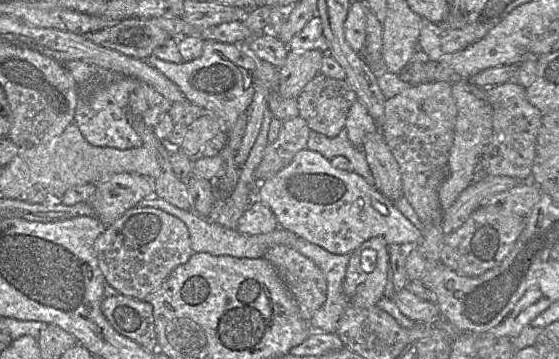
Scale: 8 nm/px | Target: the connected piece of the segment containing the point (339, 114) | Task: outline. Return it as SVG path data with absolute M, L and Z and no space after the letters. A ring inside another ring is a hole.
M318 73L297 97L299 116L312 131L327 137L337 136L344 128L356 93L344 79L330 78Z

